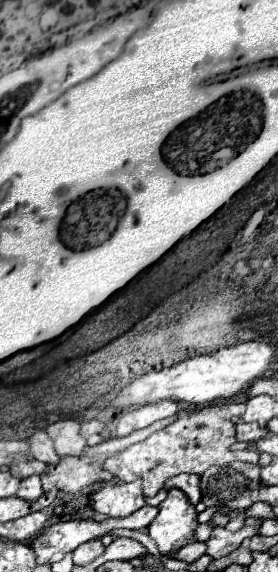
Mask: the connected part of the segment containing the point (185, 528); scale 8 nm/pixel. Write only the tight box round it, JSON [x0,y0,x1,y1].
[149,488,197,554]

